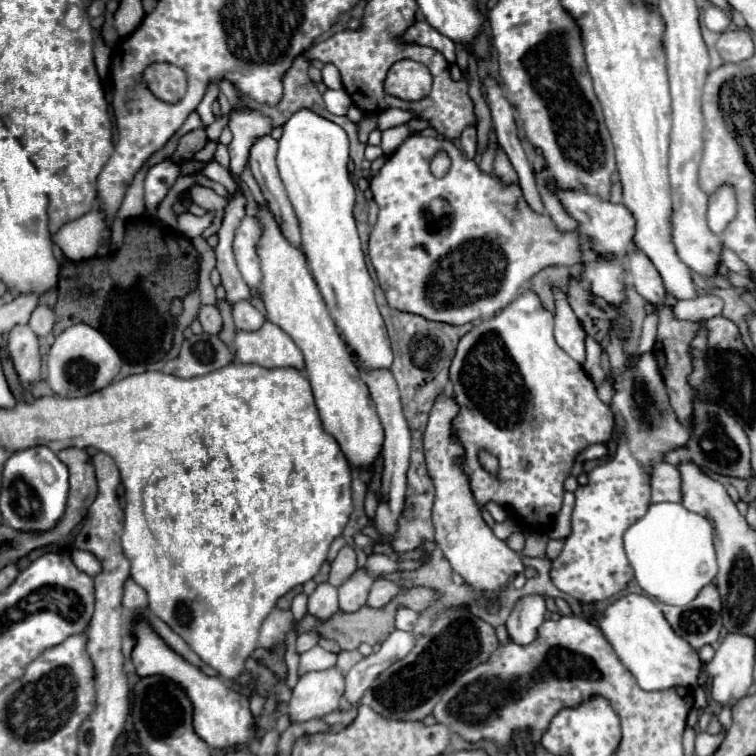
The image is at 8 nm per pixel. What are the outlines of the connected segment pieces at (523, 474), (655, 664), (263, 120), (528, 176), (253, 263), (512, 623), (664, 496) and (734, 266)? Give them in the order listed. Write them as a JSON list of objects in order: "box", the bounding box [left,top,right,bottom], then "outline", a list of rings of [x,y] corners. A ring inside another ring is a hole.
[{"box":[450,289,614,533],"outline":[[[526,289],[496,317],[476,323],[472,331],[460,339],[456,357],[450,365],[456,401],[462,409],[476,411],[478,415],[470,419],[462,419],[460,415],[454,419],[456,437],[466,449],[464,471],[470,477],[470,487],[478,505],[494,501],[500,507],[514,507],[514,513],[522,523],[536,533],[542,533],[542,529],[550,531],[552,521],[562,507],[564,481],[570,475],[576,457],[590,445],[608,443],[614,431],[614,415],[610,407],[598,399],[596,387],[586,371],[582,371],[582,365],[556,345],[552,329],[554,315],[542,307],[534,291]],[[482,449],[498,459],[498,475],[488,473],[480,465],[478,453]]]},{"box":[598,593,702,691],"outline":[[[638,593],[622,595],[602,611],[598,627],[620,663],[634,675],[644,691],[660,691],[676,685],[696,687],[696,677],[702,667],[698,653],[672,631],[660,605],[650,597]]]},{"box":[228,111,272,177],"outline":[[[232,111],[230,115],[230,131],[234,135],[232,143],[228,145],[230,149],[230,171],[232,177],[236,177],[244,165],[248,163],[248,151],[254,143],[256,137],[266,135],[272,131],[272,121],[262,115],[260,111]]]},{"box":[484,77,544,213],"outline":[[[494,77],[484,79],[484,89],[486,89],[486,101],[488,101],[490,111],[492,111],[492,121],[494,121],[494,127],[496,127],[498,145],[506,151],[506,155],[510,157],[510,161],[512,161],[518,177],[520,177],[522,195],[524,195],[526,203],[530,205],[532,211],[544,213],[544,205],[540,201],[536,181],[534,181],[532,163],[530,163],[530,159],[524,151],[522,139],[518,137],[514,107],[508,103],[508,99],[502,93],[502,87],[498,85],[498,81]]]},{"box":[234,217,262,287],"outline":[[[244,217],[236,229],[236,235],[234,235],[234,255],[236,255],[238,269],[250,287],[258,287],[260,279],[262,279],[260,261],[256,255],[258,237],[260,237],[258,219]]]},{"box":[506,595,546,645],"outline":[[[542,595],[520,597],[506,621],[510,637],[520,645],[532,643],[538,627],[544,621],[544,615],[546,615],[546,603]]]},{"box":[650,461,680,503],"outline":[[[660,461],[654,463],[652,475],[650,475],[650,487],[652,487],[652,503],[660,501],[680,501],[680,473],[674,465]]]},{"box":[724,251,752,277],"outline":[[[724,251],[724,261],[726,265],[730,267],[730,271],[736,271],[738,275],[744,275],[744,277],[752,277],[752,271],[748,269],[748,265],[744,265],[744,261],[740,261],[732,251]]]}]

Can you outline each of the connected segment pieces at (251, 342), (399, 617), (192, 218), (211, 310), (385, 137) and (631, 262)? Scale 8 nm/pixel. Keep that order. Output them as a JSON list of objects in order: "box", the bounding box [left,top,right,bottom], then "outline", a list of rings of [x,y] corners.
[{"box":[234,321,304,369],"outline":[[[272,321],[256,331],[238,331],[234,339],[236,359],[260,367],[296,367],[304,369],[304,359],[296,343]]]},{"box":[396,607,416,631],"outline":[[[398,607],[396,611],[396,629],[402,629],[402,631],[412,631],[414,629],[414,623],[416,623],[416,611],[408,609],[408,607]]]},{"box":[178,212,213,239],"outline":[[[190,212],[183,213],[178,216],[178,230],[193,239],[200,236],[211,225],[213,218],[212,213],[207,213],[202,217]]]},{"box":[198,305,222,335],"outline":[[[202,305],[200,313],[198,313],[198,319],[200,319],[202,329],[206,333],[212,333],[212,335],[220,333],[220,329],[222,329],[222,315],[220,315],[220,311],[214,305]]]},{"box":[382,125,412,155],"outline":[[[398,125],[398,127],[394,127],[394,129],[386,129],[384,133],[382,133],[382,149],[384,149],[384,153],[386,155],[392,155],[408,137],[410,137],[412,133],[410,133],[410,129],[406,127],[406,125]]]},{"box":[628,251,666,305],"outline":[[[630,251],[628,253],[628,271],[632,275],[632,283],[636,291],[650,303],[660,305],[666,299],[666,289],[664,283],[660,281],[660,273],[656,273],[656,267],[652,261],[640,253],[640,251]]]}]

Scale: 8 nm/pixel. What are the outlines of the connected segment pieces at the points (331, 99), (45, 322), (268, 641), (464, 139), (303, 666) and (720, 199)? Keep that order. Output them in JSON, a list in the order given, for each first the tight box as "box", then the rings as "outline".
[{"box":[324,89,352,115],"outline":[[[328,89],[324,93],[324,103],[326,103],[326,109],[330,113],[334,113],[334,115],[346,115],[348,107],[352,105],[352,99],[350,99],[350,95],[344,89],[340,89],[340,91]]]},{"box":[28,307,54,337],"outline":[[[36,307],[28,325],[38,337],[46,337],[54,325],[54,311],[48,307]]]},{"box":[258,607,294,649],"outline":[[[274,607],[270,611],[270,615],[262,623],[258,645],[272,649],[278,643],[282,643],[284,637],[286,637],[286,633],[292,629],[292,621],[294,621],[292,611],[282,611],[282,609]]]},{"box":[460,127,476,159],"outline":[[[466,127],[464,133],[460,135],[460,143],[462,143],[462,151],[468,159],[476,157],[476,129],[474,127]]]},{"box":[298,647,336,675],"outline":[[[312,647],[310,651],[300,655],[300,663],[298,663],[298,675],[310,673],[310,671],[324,671],[336,665],[336,655],[322,649],[322,647]]]},{"box":[708,185,736,235],"outline":[[[720,185],[708,201],[708,227],[720,235],[726,225],[736,217],[736,193],[732,185]]]}]

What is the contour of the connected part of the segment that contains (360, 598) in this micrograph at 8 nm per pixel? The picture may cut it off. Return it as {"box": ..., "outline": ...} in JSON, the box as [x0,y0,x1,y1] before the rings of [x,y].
{"box":[338,569,374,613],"outline":[[[358,569],[344,585],[338,587],[340,609],[346,613],[352,613],[352,611],[364,607],[372,583],[374,583],[374,579],[368,577],[368,573],[364,569]]]}

